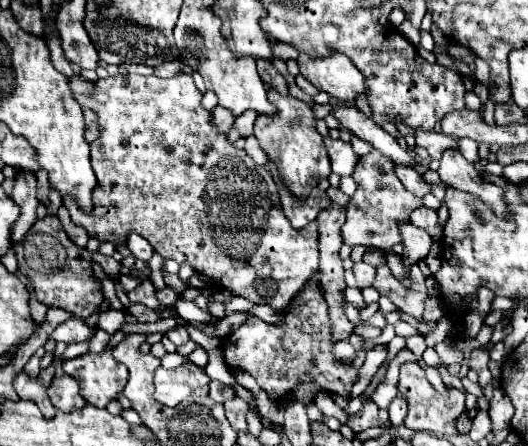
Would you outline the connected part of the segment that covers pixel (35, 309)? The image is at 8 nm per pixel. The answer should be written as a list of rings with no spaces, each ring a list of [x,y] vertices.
[[[31,293],[31,297],[29,297],[29,307],[31,307],[31,317],[35,319],[35,323],[41,323],[41,321],[45,319],[45,311],[47,311],[47,305],[39,303],[39,301],[35,299],[35,295]]]

